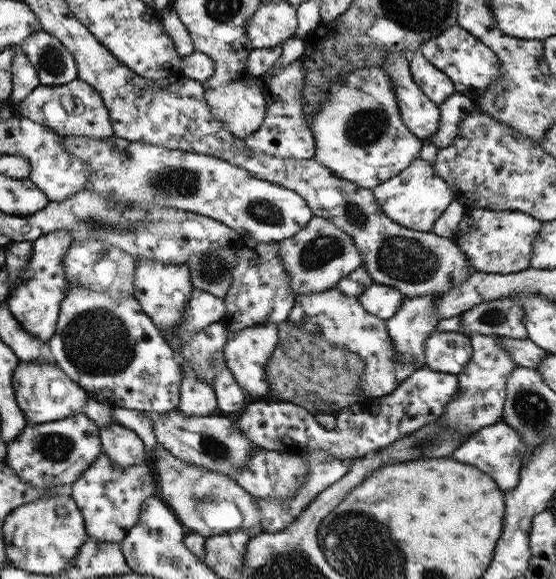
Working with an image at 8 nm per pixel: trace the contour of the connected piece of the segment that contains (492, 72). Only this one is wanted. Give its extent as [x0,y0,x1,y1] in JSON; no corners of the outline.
[419,25,501,103]

